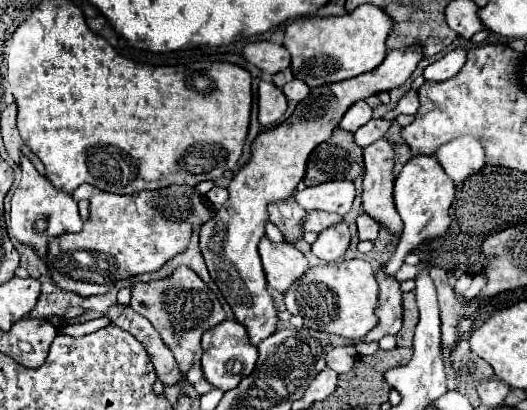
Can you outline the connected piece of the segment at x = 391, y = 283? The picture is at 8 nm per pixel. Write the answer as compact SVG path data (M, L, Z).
M383 265L375 271L377 283L379 283L379 325L367 333L361 341L379 341L383 335L395 335L401 329L403 323L403 291L399 287L399 281L393 275L387 275L383 271Z

